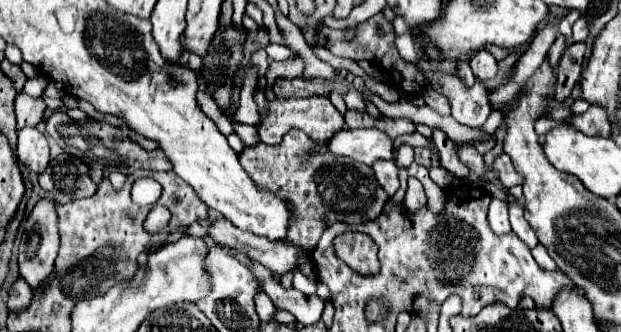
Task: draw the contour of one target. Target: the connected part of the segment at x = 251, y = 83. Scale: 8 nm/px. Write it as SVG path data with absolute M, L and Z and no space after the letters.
M250 66L243 76L241 82L241 98L237 110L231 114L233 122L239 124L249 124L249 126L259 126L261 124L261 112L255 102L255 90L257 90L257 68Z

